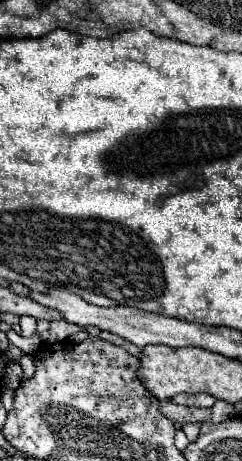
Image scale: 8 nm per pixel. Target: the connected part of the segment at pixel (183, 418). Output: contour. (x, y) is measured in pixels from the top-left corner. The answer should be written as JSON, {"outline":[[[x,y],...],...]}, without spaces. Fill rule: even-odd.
{"outline":[[[172,400],[160,402],[160,412],[166,418],[172,418],[178,424],[186,424],[186,422],[208,422],[210,420],[210,414],[212,414],[210,410],[180,406],[180,404],[174,404]]]}

